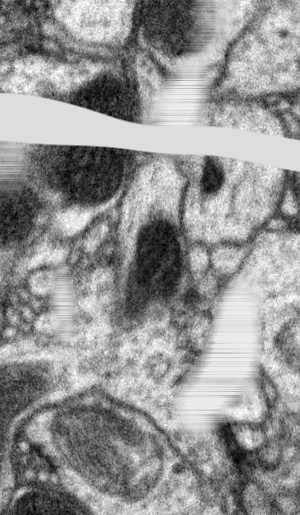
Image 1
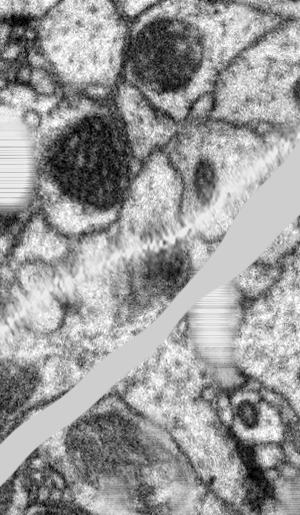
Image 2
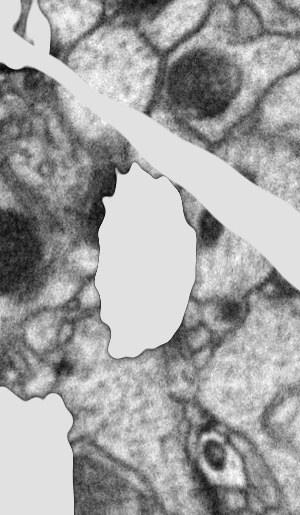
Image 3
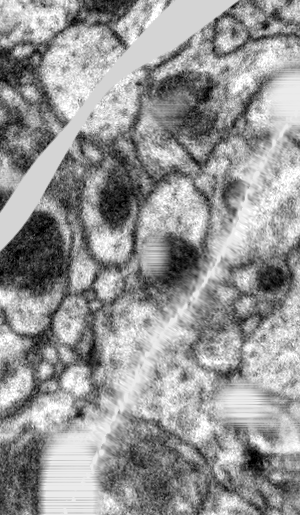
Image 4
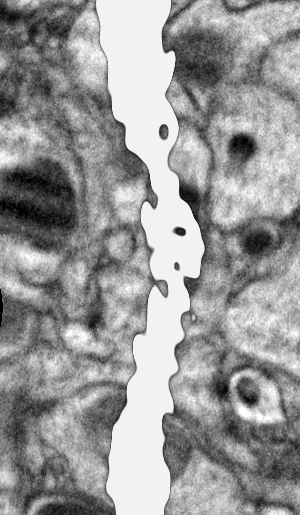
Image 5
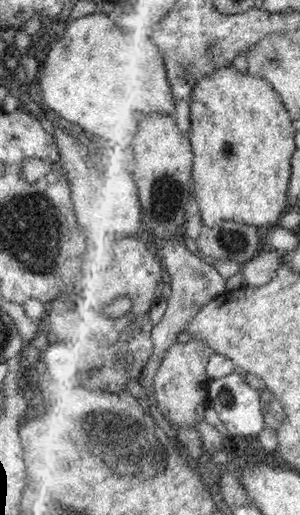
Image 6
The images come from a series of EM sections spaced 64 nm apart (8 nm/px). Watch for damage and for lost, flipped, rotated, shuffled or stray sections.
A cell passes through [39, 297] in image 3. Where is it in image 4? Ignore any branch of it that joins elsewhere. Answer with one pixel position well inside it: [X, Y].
[82, 270]

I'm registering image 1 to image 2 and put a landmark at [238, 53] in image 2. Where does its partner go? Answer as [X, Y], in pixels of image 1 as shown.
[249, 25]

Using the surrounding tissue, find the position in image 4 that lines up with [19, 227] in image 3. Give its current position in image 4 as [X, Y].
[37, 224]

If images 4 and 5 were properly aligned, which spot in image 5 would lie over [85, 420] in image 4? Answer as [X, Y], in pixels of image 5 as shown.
[80, 367]

